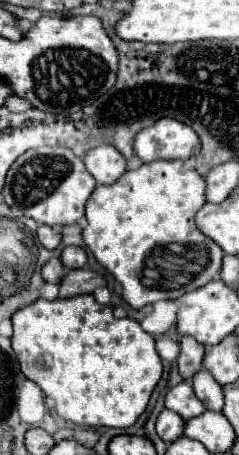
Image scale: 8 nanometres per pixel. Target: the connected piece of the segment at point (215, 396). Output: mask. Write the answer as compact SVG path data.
M205 369L195 373L195 377L191 377L191 385L207 409L211 411L223 409L223 385L219 385Z

